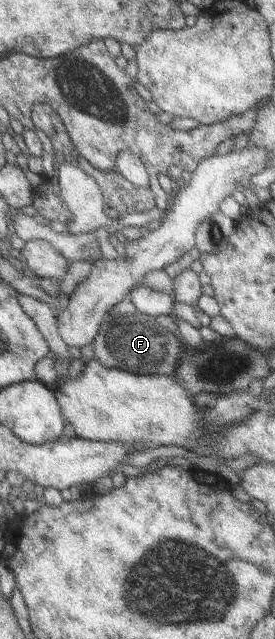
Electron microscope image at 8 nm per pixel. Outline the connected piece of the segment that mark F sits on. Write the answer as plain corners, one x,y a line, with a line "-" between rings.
135,310
132,315
102,320
92,340
92,360
114,370
127,371
132,375
169,375
174,371
176,360
182,355
180,342
166,328
158,325
156,318

